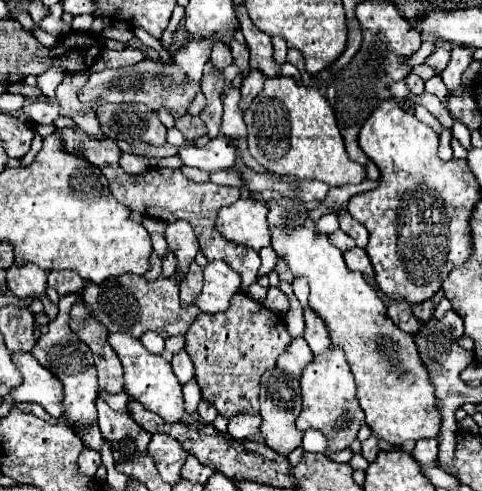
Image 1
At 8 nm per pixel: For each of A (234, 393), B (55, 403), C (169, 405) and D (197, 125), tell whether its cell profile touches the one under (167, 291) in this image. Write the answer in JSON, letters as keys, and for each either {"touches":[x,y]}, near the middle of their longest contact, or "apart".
{"A":{"touches":[192,323]},"B":"apart","C":{"touches":[126,332]},"D":"apart"}

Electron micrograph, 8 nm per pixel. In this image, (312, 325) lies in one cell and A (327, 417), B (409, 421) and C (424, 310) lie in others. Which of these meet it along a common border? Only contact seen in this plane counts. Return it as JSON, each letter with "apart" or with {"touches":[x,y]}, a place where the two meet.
{"A":{"touches":[323,352]},"B":{"touches":[323,323]},"C":"apart"}

